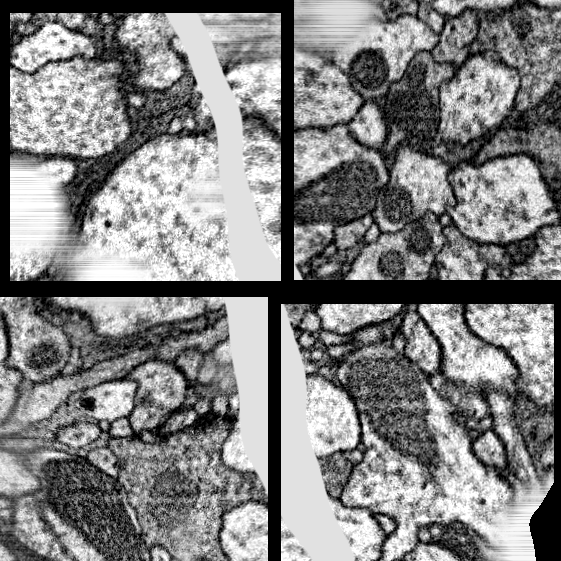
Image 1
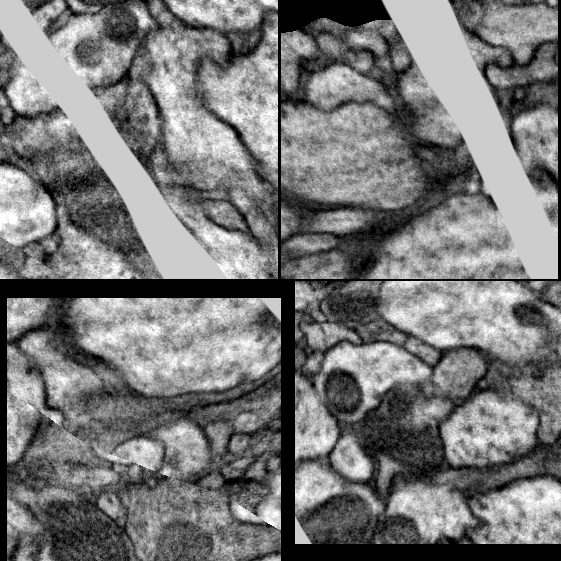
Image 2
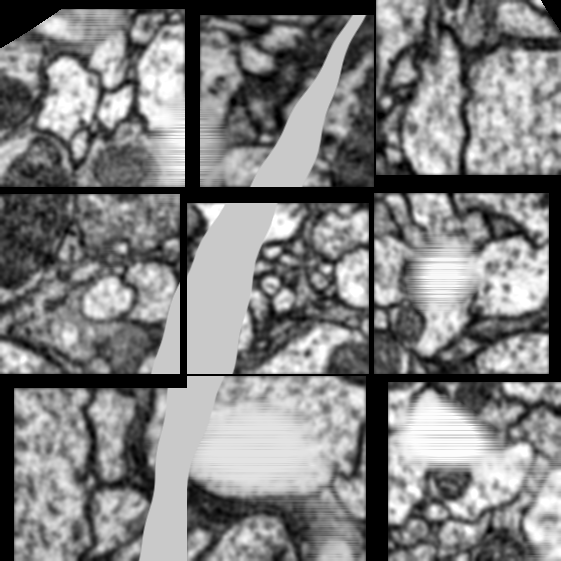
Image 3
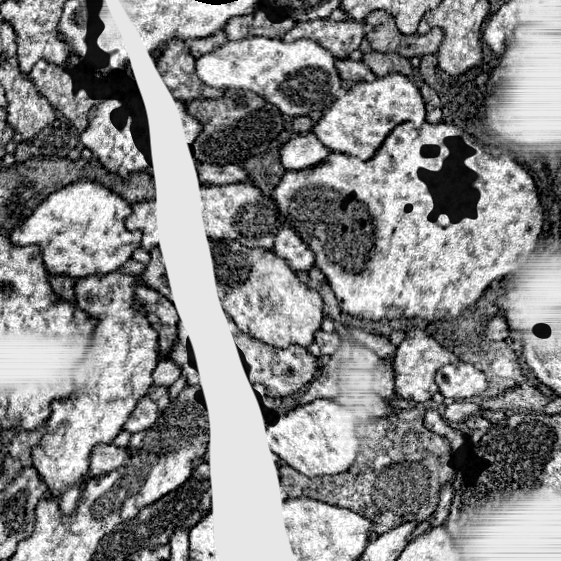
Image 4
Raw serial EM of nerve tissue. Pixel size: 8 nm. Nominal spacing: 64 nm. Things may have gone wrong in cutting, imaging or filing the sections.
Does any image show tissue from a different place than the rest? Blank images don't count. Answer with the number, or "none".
none

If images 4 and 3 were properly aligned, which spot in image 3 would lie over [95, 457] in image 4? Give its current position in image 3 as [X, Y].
[406, 71]

